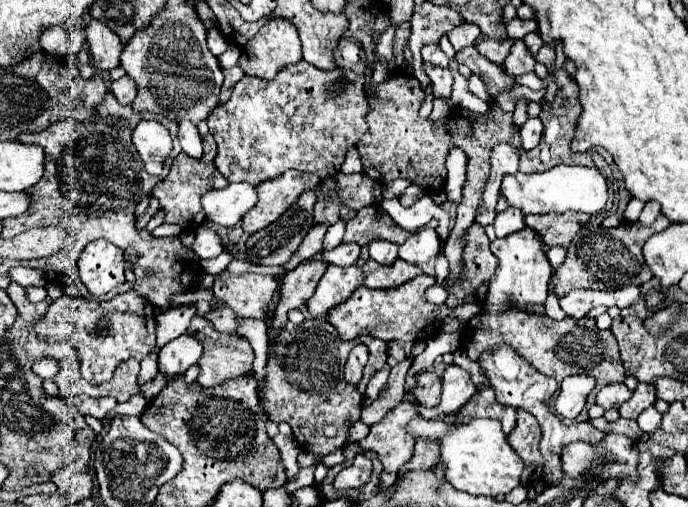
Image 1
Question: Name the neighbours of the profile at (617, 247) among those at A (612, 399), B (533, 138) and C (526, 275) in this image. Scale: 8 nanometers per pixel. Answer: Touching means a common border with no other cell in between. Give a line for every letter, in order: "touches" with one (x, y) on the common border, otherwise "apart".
A: apart
B: apart
C: touches (551, 279)

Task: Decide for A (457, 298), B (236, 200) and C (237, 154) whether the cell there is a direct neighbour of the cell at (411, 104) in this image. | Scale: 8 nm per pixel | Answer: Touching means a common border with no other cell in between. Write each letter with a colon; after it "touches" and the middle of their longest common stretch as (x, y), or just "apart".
A: touches (462, 258)
B: apart
C: touches (367, 112)

